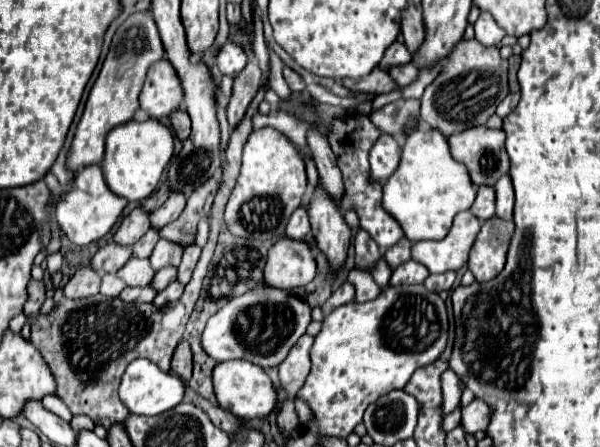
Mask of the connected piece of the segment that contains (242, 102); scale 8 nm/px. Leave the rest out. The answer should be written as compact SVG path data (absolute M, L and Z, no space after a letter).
M247 63L247 67L237 75L233 83L233 95L227 107L227 121L231 129L235 129L235 125L243 121L251 99L259 91L259 85L261 85L261 71L257 63Z

